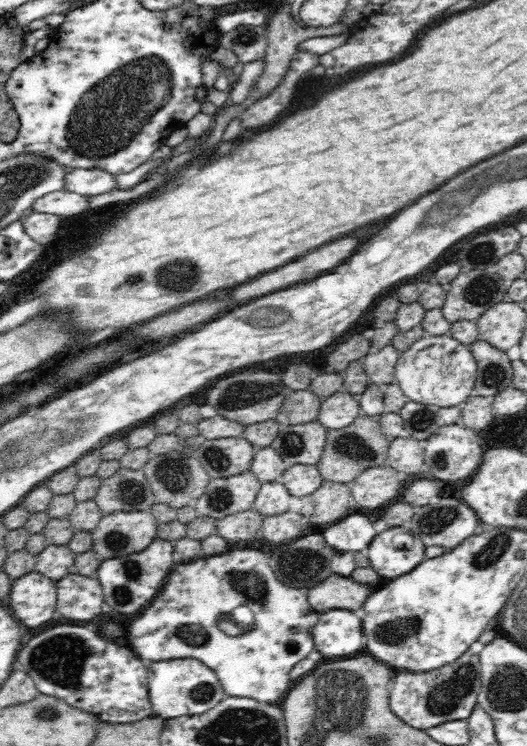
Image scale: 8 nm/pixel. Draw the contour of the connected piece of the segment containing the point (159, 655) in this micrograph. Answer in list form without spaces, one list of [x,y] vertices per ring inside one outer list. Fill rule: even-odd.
[[[231,547],[227,553],[222,553],[216,556],[203,556],[193,559],[192,561],[187,561],[186,563],[178,563],[172,568],[172,572],[168,575],[166,582],[163,583],[163,587],[158,595],[152,599],[152,604],[146,608],[146,612],[142,612],[138,618],[134,618],[128,626],[128,640],[130,640],[130,646],[132,650],[136,648],[136,654],[140,656],[141,659],[147,661],[147,663],[154,661],[160,662],[165,660],[172,659],[198,659],[201,660],[206,666],[209,666],[216,674],[217,678],[220,679],[221,686],[225,690],[226,696],[236,696],[236,697],[246,697],[253,698],[261,703],[271,703],[279,702],[288,692],[290,688],[290,671],[296,663],[299,663],[300,660],[306,658],[312,650],[315,648],[314,639],[311,633],[311,630],[316,626],[317,621],[319,620],[320,612],[314,610],[310,606],[308,600],[308,590],[301,588],[290,588],[288,585],[285,585],[283,581],[279,581],[276,578],[275,572],[271,569],[271,564],[268,564],[269,555],[265,552],[260,552],[260,550],[238,550],[238,548]],[[240,606],[246,606],[250,612],[252,612],[252,618],[254,622],[250,626],[244,629],[244,632],[240,635],[233,636],[237,634],[238,628],[231,621],[226,621],[226,614],[230,614],[232,610],[240,608]]]

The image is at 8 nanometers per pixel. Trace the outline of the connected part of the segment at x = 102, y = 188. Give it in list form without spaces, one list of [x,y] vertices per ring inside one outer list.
[[[72,169],[64,174],[62,189],[84,197],[110,192],[114,188],[114,175],[98,169]]]

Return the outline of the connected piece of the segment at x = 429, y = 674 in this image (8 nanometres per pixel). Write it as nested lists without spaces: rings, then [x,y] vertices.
[[[468,649],[454,662],[434,670],[399,672],[389,689],[389,707],[404,724],[418,730],[426,730],[451,720],[467,719],[477,703],[480,687],[479,655]]]

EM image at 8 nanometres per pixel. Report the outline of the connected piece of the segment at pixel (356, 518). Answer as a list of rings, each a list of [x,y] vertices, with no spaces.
[[[361,513],[352,514],[340,522],[320,530],[326,543],[332,549],[341,553],[356,553],[368,549],[368,544],[375,538],[376,532],[372,527],[373,520]]]

